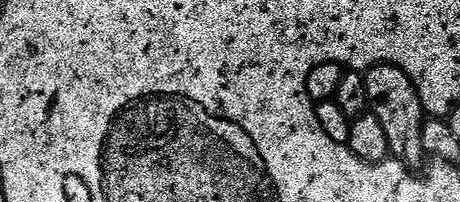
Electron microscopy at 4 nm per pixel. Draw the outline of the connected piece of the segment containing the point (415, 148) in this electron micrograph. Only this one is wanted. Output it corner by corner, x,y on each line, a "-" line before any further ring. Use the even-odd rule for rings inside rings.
386,64
371,67
364,73
363,79
365,92
369,92
368,111
377,116
377,120
381,120
385,136
389,136
390,157
402,162
408,168
416,168
415,166
419,165
422,167
425,151
421,144
421,132
425,121
425,107
423,101
419,99
413,80
409,80
409,76
401,72
401,68

